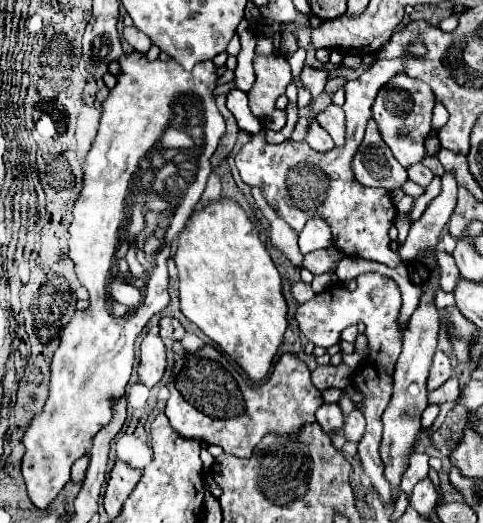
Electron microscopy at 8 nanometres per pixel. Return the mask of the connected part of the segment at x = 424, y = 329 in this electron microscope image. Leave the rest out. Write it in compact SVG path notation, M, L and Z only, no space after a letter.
M431 269L431 279L425 285L421 305L417 307L417 311L409 319L407 329L403 331L403 349L401 349L401 355L397 359L395 373L393 373L393 397L383 413L383 439L381 439L379 455L381 455L381 461L385 465L385 479L391 485L393 501L399 497L399 483L401 483L405 469L409 467L409 457L413 453L415 437L421 431L421 413L427 407L425 381L429 375L433 353L437 349L437 333L439 333L439 313L437 313L435 305L431 303L433 293L435 293L435 285L439 281L437 275L439 275L439 271Z

